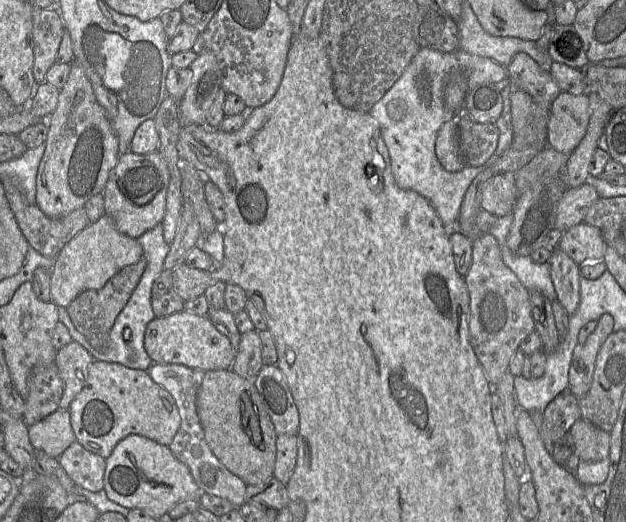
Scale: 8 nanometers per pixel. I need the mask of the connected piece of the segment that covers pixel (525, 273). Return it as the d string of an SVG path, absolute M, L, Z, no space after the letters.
M507 240L506 245L503 246L501 257L503 263L529 292L538 291L551 301L556 299L549 262L537 264L528 256L514 255L507 245Z

